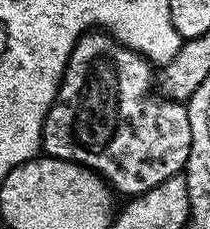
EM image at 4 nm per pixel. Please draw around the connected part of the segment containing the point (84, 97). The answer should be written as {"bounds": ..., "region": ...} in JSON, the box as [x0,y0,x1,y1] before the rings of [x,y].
{"bounds":[41,30,191,196],"region":[[[100,30],[88,31],[87,34],[84,34],[76,42],[71,56],[68,57],[67,68],[64,70],[64,76],[57,90],[58,99],[53,103],[51,109],[48,110],[47,116],[44,118],[41,147],[45,155],[47,157],[56,157],[63,162],[75,162],[77,166],[83,166],[84,169],[92,171],[93,174],[103,179],[117,195],[128,194],[124,196],[135,196],[137,194],[145,194],[147,190],[152,190],[155,186],[161,186],[168,178],[177,177],[183,171],[183,166],[190,156],[191,132],[187,107],[183,103],[169,102],[168,99],[158,99],[154,96],[150,98],[148,92],[152,90],[153,80],[154,70],[147,59],[130,49],[126,49],[124,45],[110,37],[106,32]]]}

